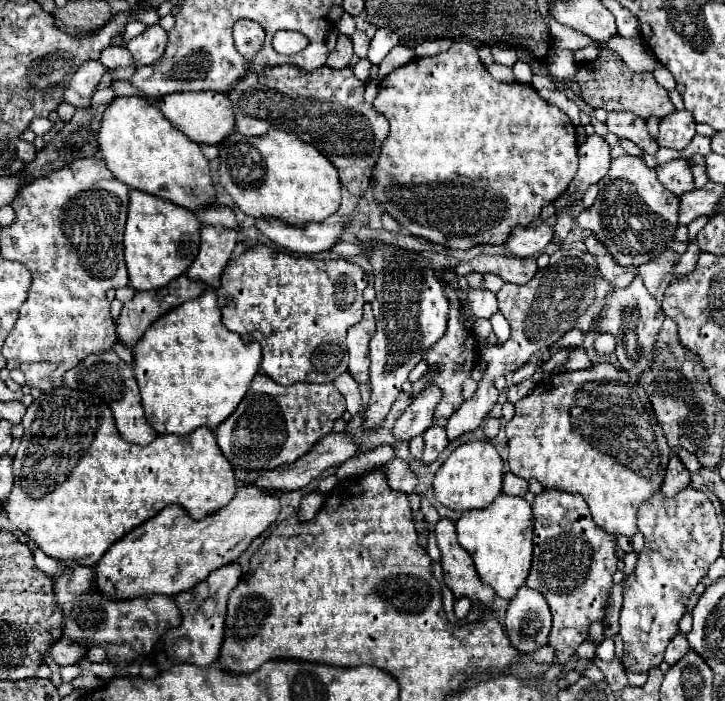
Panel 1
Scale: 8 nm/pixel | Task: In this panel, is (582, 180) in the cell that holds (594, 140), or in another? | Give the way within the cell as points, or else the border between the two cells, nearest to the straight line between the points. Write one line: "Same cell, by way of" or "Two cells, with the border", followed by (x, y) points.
Same cell, by way of (588, 173)

